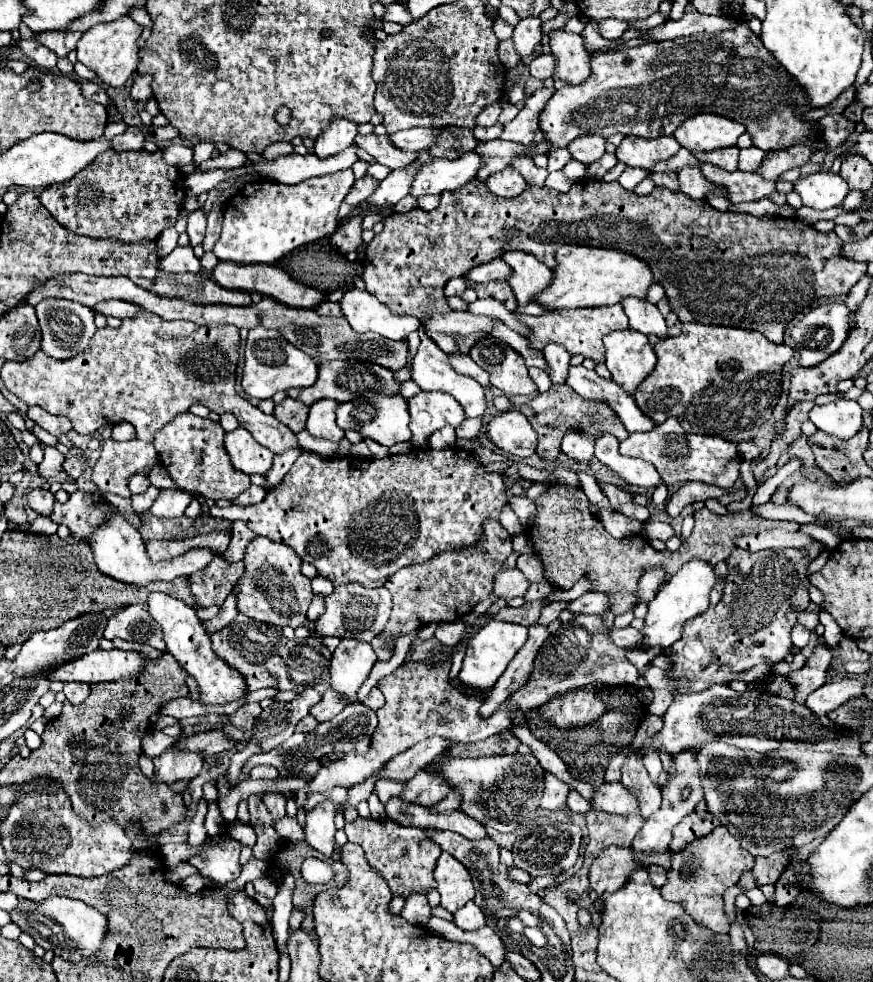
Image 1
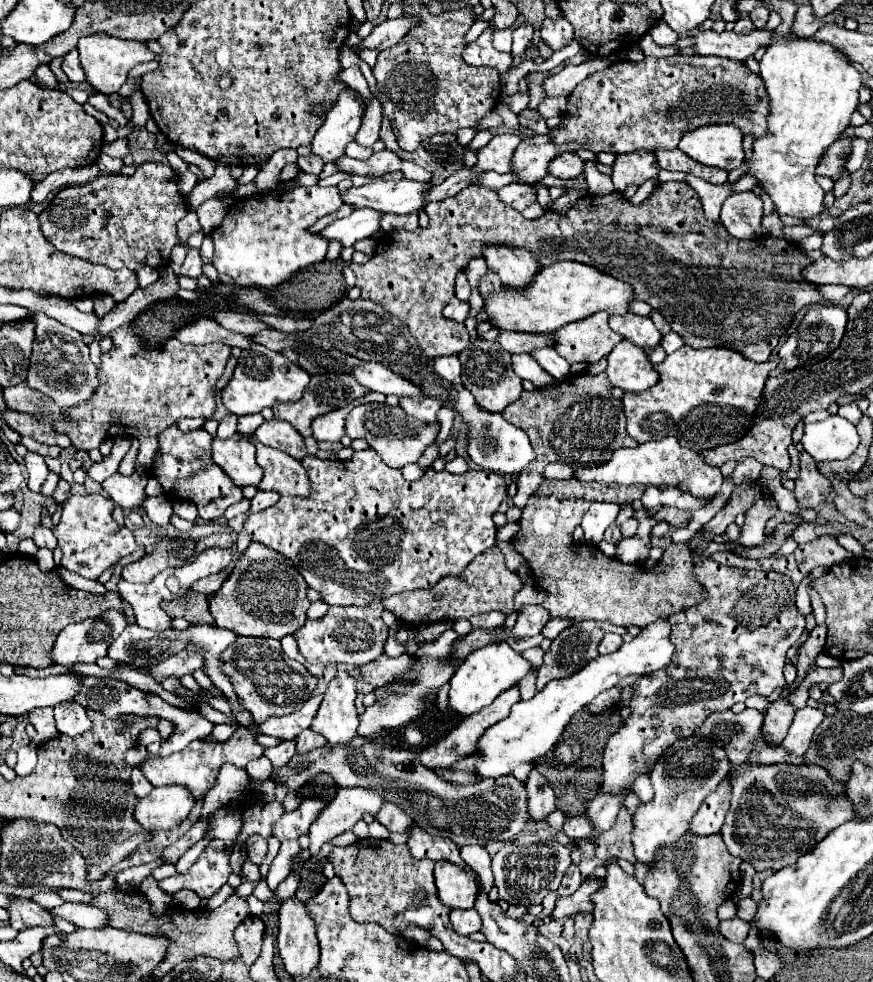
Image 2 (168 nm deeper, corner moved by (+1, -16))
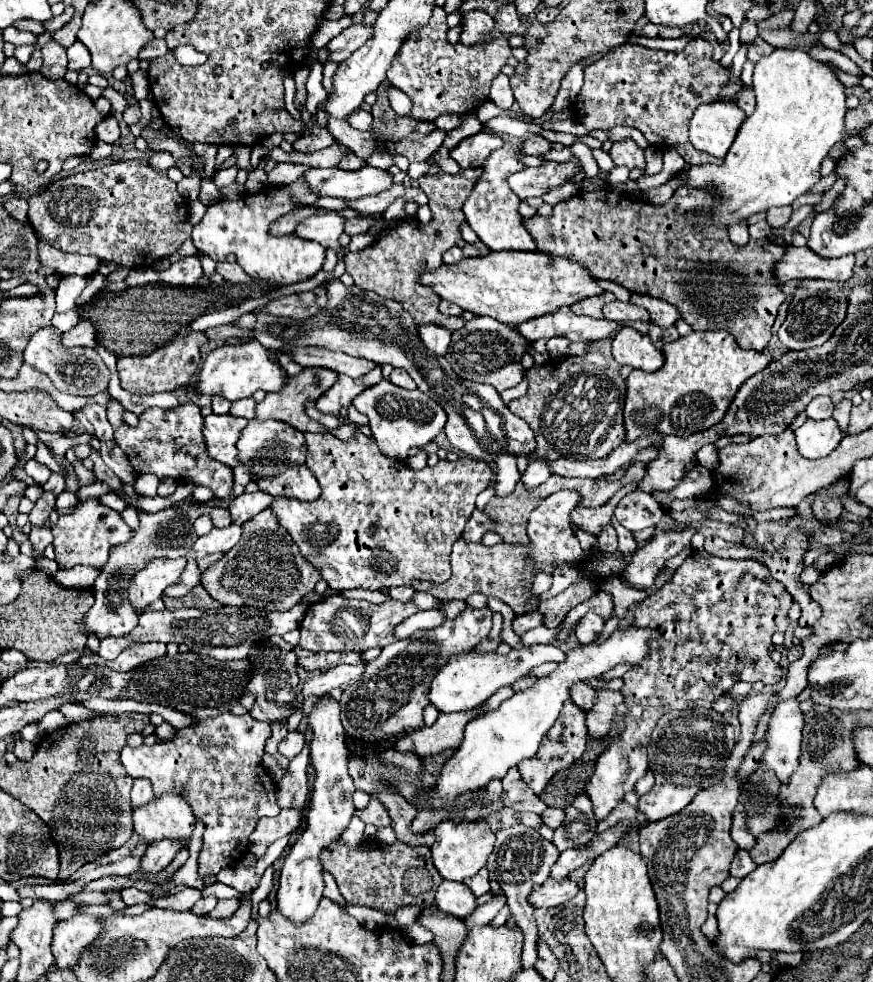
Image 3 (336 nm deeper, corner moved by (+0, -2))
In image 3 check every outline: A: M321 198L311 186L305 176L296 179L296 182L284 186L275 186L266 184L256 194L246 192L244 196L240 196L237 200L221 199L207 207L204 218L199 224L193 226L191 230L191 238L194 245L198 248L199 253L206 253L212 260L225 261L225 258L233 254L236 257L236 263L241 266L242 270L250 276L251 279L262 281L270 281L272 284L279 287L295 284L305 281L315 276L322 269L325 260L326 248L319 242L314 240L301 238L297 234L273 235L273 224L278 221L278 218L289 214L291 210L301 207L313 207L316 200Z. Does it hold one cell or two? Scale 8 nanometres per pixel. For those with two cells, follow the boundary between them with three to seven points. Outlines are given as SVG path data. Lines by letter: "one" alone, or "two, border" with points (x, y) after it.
A: one

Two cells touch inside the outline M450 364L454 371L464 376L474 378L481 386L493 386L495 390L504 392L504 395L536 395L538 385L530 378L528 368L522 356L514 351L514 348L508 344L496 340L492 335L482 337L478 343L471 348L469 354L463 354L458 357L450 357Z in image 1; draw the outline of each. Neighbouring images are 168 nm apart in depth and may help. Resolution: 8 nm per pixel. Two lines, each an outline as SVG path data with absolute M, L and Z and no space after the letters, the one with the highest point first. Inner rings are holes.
M492 335L482 337L471 348L469 356L475 364L487 370L491 385L504 395L536 395L538 385L530 378L522 356L508 344L496 340Z
M463 354L458 357L450 357L450 364L454 371L464 376L474 378L474 381L479 382L481 386L492 386L487 370L479 367L479 364L475 364L469 354Z

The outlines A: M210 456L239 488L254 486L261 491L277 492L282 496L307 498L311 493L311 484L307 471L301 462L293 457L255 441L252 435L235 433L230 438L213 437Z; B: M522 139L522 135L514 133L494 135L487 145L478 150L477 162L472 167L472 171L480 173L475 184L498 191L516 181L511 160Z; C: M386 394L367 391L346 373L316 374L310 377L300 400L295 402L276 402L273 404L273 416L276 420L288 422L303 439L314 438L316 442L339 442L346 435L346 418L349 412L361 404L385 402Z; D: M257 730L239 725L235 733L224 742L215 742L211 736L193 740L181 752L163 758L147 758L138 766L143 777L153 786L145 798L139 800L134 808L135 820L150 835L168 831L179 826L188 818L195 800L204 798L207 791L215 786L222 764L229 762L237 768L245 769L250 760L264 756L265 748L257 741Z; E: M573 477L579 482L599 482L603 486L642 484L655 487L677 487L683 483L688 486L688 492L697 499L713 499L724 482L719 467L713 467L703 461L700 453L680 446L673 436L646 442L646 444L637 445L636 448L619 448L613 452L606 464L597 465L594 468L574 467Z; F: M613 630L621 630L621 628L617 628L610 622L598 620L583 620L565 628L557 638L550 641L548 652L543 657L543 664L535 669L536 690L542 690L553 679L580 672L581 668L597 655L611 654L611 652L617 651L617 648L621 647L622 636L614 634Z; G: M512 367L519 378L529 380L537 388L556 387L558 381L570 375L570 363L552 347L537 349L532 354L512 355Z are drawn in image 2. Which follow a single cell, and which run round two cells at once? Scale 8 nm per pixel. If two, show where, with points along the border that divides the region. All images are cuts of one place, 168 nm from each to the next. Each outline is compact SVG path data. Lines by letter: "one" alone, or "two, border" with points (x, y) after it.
A: two, border (245, 437), (254, 443), (255, 460), (262, 472), (256, 487)
B: two, border (480, 173), (486, 170), (511, 173)
C: two, border (368, 392), (343, 406), (319, 415), (310, 424), (312, 436)
D: two, border (153, 787), (167, 784), (183, 785), (194, 801)
E: one
F: two, border (612, 633), (608, 631), (600, 639), (596, 648), (598, 654)
G: two, border (532, 354), (532, 357), (557, 381)

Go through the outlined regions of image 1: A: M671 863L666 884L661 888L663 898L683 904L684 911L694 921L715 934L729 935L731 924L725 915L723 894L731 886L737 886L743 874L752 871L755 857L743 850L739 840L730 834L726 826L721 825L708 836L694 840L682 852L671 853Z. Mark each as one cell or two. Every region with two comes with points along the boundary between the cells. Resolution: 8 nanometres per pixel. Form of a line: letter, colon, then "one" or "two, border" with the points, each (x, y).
A: one

